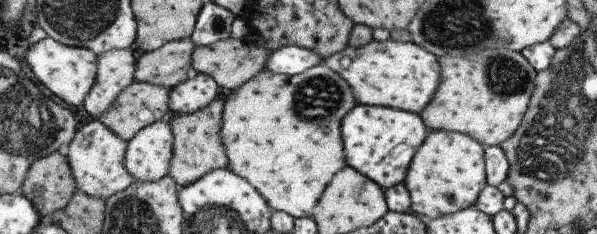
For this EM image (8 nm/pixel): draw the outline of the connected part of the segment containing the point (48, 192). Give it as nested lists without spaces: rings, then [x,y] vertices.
[[[57,150],[37,159],[29,167],[19,190],[31,201],[40,217],[63,209],[75,191],[68,160]]]

